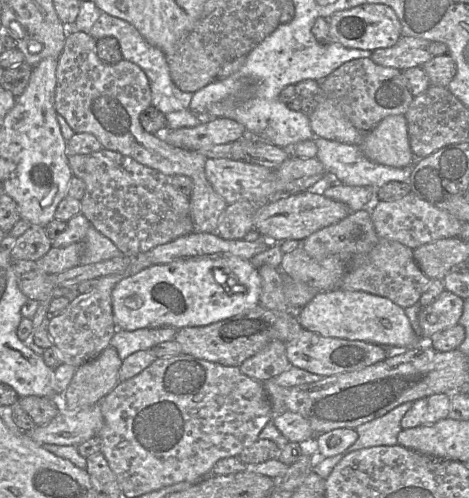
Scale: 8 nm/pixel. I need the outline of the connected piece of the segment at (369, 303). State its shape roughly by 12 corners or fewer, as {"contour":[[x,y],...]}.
{"contour":[[342,288],[294,313],[303,329],[395,351],[420,343],[402,307]]}

